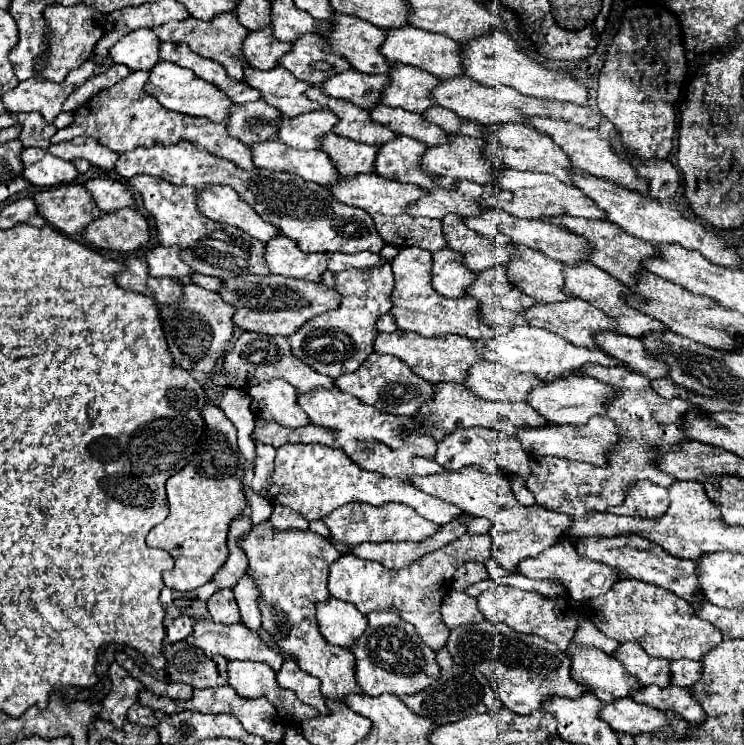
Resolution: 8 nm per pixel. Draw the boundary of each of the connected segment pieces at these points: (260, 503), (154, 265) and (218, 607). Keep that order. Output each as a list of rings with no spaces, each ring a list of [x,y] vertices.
[[[245,486],[243,490],[245,490],[247,502],[249,502],[249,508],[251,508],[251,518],[253,518],[253,524],[267,520],[267,518],[271,516],[271,512],[273,512],[273,504],[271,504],[267,498],[263,498],[263,496],[255,494],[255,492],[251,490],[251,486]]]
[[[155,246],[145,250],[145,262],[149,266],[149,274],[155,278],[183,278],[193,274],[193,270],[179,258],[179,248],[175,246]]]
[[[217,590],[209,602],[207,602],[207,608],[209,608],[209,614],[215,622],[221,622],[221,624],[235,624],[241,620],[239,616],[239,608],[235,604],[235,596],[233,596],[233,590]]]

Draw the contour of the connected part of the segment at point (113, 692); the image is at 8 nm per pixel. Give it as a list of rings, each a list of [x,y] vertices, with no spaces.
[[[111,664],[109,678],[111,678],[111,690],[101,700],[99,718],[109,720],[111,724],[115,724],[115,728],[121,728],[125,724],[127,710],[137,702],[137,696],[143,690],[143,684],[131,678],[119,664]]]

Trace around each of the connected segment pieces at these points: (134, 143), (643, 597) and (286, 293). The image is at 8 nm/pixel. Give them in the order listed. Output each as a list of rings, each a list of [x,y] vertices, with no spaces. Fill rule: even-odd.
[[[131,72],[127,78],[117,82],[111,90],[99,92],[97,98],[93,98],[87,106],[83,106],[79,112],[75,112],[75,122],[71,126],[57,130],[57,134],[51,138],[51,144],[59,144],[63,140],[71,140],[79,134],[85,134],[85,136],[99,140],[103,146],[107,146],[113,152],[127,152],[127,150],[133,150],[139,146],[151,148],[155,144],[177,144],[181,140],[187,140],[193,146],[207,150],[209,154],[215,154],[219,158],[235,162],[243,170],[255,168],[251,162],[249,146],[231,138],[225,130],[225,124],[215,124],[215,122],[209,122],[203,118],[175,114],[175,112],[163,108],[155,98],[147,96],[143,90],[147,76],[149,76],[149,72]]]
[[[621,580],[607,594],[585,603],[585,614],[606,636],[620,644],[633,641],[641,644],[649,656],[665,660],[699,660],[715,648],[723,638],[721,632],[693,614],[693,608],[671,590],[643,584],[643,580]]]
[[[245,274],[235,276],[223,282],[223,288],[219,290],[221,298],[235,308],[233,324],[243,330],[255,330],[267,336],[283,334],[291,336],[297,328],[301,328],[309,318],[319,316],[331,308],[339,306],[339,294],[333,288],[327,288],[319,282],[307,282],[307,280],[295,280],[285,276],[257,276],[257,274]]]

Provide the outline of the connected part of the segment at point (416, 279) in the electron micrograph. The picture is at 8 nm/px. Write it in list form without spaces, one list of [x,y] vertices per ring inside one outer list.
[[[407,246],[407,248],[401,248],[401,252],[395,256],[395,260],[391,264],[393,264],[395,288],[391,294],[393,308],[389,314],[393,314],[399,330],[417,332],[421,336],[459,334],[459,336],[467,336],[471,340],[495,336],[495,332],[505,332],[503,328],[493,330],[479,320],[477,302],[473,298],[469,298],[469,296],[445,298],[431,288],[431,252],[427,252],[419,246]]]

